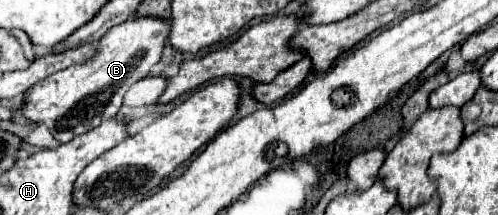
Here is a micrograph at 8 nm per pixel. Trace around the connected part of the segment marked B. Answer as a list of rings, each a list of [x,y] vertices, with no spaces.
[[[130,17],[128,21],[112,27],[98,41],[96,53],[90,59],[46,77],[24,93],[24,117],[34,123],[44,123],[60,143],[68,143],[72,137],[112,119],[122,107],[124,93],[136,81],[146,79],[150,69],[160,61],[168,31],[170,21],[158,17]]]

